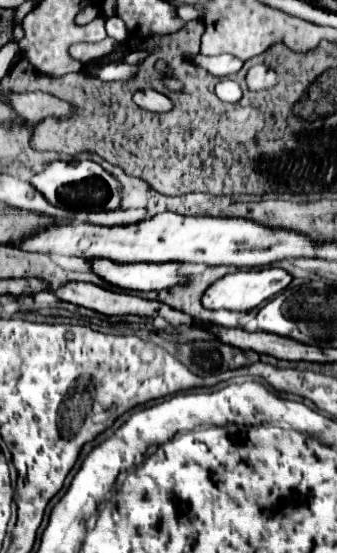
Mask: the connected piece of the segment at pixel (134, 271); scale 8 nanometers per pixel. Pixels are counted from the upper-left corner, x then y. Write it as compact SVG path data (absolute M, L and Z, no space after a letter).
M92 260L94 272L108 284L128 290L162 290L184 284L186 276L178 272L178 264L116 264L112 260Z

